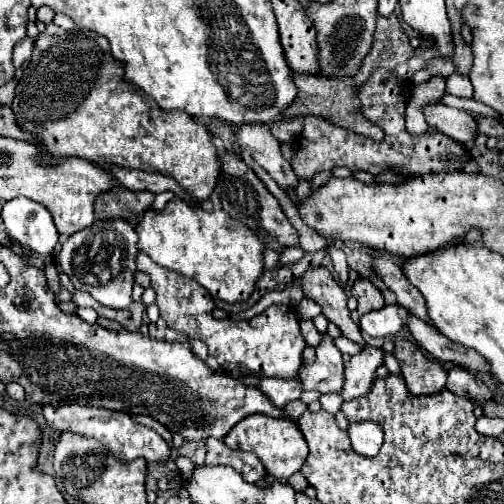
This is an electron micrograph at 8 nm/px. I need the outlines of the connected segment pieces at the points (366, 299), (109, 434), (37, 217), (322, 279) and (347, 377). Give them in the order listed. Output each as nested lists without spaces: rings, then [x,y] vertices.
[[[356,279],[350,293],[358,301],[358,313],[360,315],[366,315],[370,311],[384,307],[384,297],[382,297],[380,289],[370,279]]]
[[[44,405],[42,413],[50,431],[60,433],[60,435],[76,433],[80,437],[96,439],[120,461],[132,461],[138,457],[144,457],[152,465],[166,465],[170,461],[172,447],[150,427],[136,423],[128,413],[112,411],[104,407],[82,407],[82,405],[58,405],[58,407]]]
[[[16,197],[2,205],[2,221],[10,239],[22,249],[28,247],[38,255],[52,255],[58,243],[58,231],[44,205]]]
[[[310,267],[302,275],[302,291],[306,299],[316,301],[322,307],[322,313],[330,323],[336,323],[344,337],[364,345],[360,329],[350,319],[350,311],[346,307],[346,293],[334,281],[332,273],[326,267]]]
[[[366,347],[364,353],[354,355],[346,367],[344,367],[344,385],[338,391],[342,399],[356,399],[368,393],[374,377],[376,377],[376,367],[382,365],[382,349]]]

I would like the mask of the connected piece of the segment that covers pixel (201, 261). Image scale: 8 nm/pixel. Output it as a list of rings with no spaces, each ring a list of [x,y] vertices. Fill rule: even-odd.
[[[174,197],[162,211],[148,209],[136,225],[138,251],[146,253],[160,267],[186,275],[206,287],[212,297],[226,303],[246,301],[262,275],[264,243],[240,221],[220,211],[204,211]]]

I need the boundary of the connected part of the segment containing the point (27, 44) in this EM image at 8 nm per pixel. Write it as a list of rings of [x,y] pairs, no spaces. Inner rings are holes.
[[[24,37],[20,43],[16,43],[16,47],[14,47],[14,67],[20,67],[30,57],[32,45],[34,45],[34,41],[30,41],[28,37]]]

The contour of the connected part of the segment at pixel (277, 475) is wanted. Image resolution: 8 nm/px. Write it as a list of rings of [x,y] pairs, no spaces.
[[[294,401],[294,403],[288,403],[284,407],[284,417],[268,417],[264,413],[256,413],[256,415],[250,415],[246,419],[242,419],[240,423],[236,423],[232,427],[232,431],[224,437],[224,443],[230,447],[230,449],[240,449],[240,451],[250,451],[254,453],[262,465],[266,467],[266,471],[280,483],[288,483],[288,479],[300,471],[300,467],[304,465],[306,461],[306,455],[308,455],[308,445],[304,441],[304,435],[300,433],[300,427],[298,427],[298,421],[302,417],[302,413],[306,411],[308,405],[300,403],[300,401]]]

